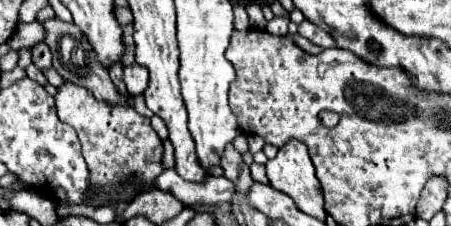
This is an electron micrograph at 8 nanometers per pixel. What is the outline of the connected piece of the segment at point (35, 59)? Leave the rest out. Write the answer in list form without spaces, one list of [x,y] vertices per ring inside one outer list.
[[[40,43],[36,47],[32,47],[32,63],[38,67],[38,69],[50,69],[52,67],[52,53],[48,49],[46,43]]]

